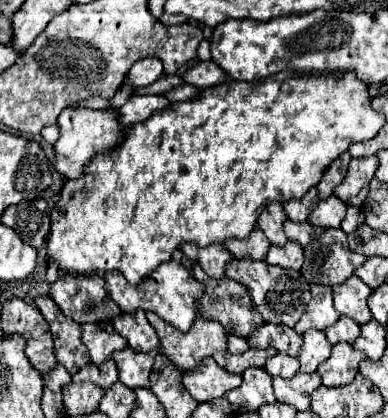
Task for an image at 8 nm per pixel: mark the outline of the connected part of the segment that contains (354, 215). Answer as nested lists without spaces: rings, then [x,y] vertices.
[[[349,206],[347,208],[347,216],[345,216],[345,220],[341,222],[341,230],[345,232],[345,234],[351,234],[359,224],[363,224],[365,220],[363,220],[363,212],[359,210],[359,208],[353,208],[353,206]]]

